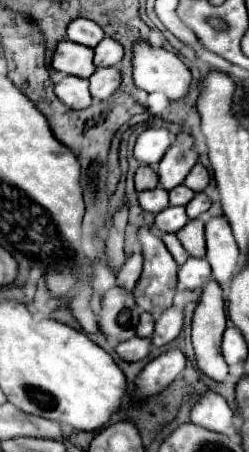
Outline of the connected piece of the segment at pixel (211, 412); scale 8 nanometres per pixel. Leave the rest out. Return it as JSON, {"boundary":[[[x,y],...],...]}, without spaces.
{"boundary":[[[211,390],[195,402],[191,422],[219,434],[233,434],[233,412],[227,400]]]}

